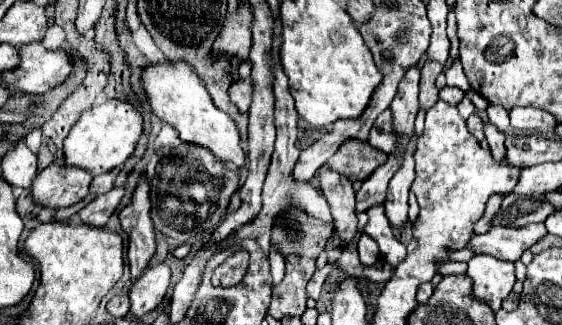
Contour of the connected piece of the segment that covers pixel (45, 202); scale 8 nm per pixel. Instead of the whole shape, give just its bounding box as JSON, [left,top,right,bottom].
[30,164,92,208]

